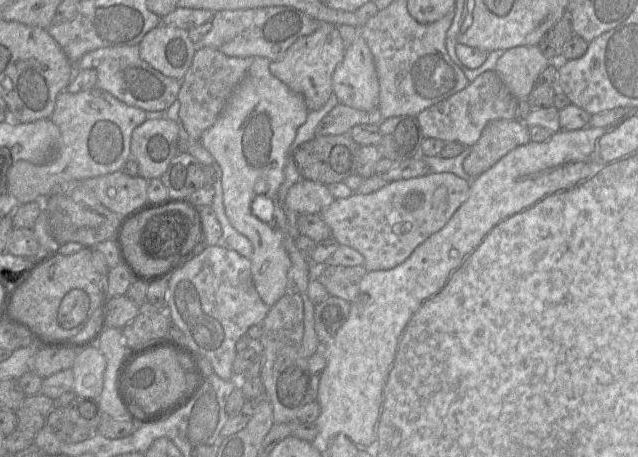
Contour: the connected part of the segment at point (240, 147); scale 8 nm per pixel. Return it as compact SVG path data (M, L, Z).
M254 57L246 76L232 93L215 123L200 137L200 143L222 170L223 205L226 216L232 227L252 243L253 253L250 260L253 282L259 296L269 307L285 293L291 260L283 246L283 231L254 216L251 204L257 195L264 195L273 200L278 197L279 188L284 181L288 148L294 141L298 128L305 123L309 112L303 96L292 91L270 72L270 63L271 60L268 58Z

